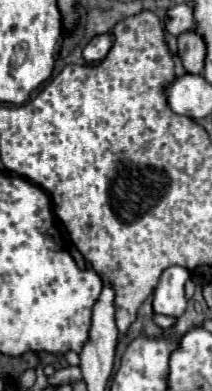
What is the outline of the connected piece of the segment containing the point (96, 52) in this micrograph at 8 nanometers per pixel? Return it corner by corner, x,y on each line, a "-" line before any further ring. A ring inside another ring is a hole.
100,34
96,38
92,38
86,48
82,50
82,56
86,62
100,62
106,58
108,50
110,50
112,42
110,42
110,36
108,34

